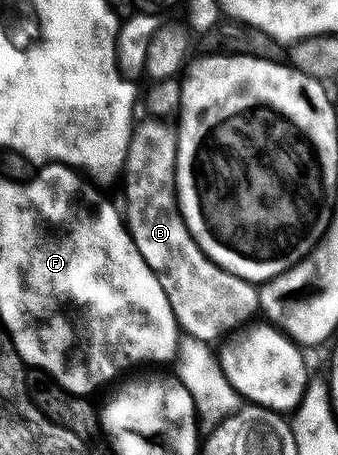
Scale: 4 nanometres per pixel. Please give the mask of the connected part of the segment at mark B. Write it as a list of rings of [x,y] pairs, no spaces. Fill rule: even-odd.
[[[154,119],[140,124],[131,136],[131,146],[127,156],[125,182],[127,181],[127,213],[125,209],[125,224],[131,233],[141,259],[159,276],[161,287],[173,307],[173,315],[179,322],[180,330],[188,337],[208,343],[219,343],[228,335],[244,328],[252,320],[256,312],[260,312],[259,289],[252,282],[241,279],[219,265],[214,265],[201,251],[191,234],[188,218],[175,217],[176,209],[181,205],[171,205],[171,165],[177,167],[178,136],[170,124]]]

